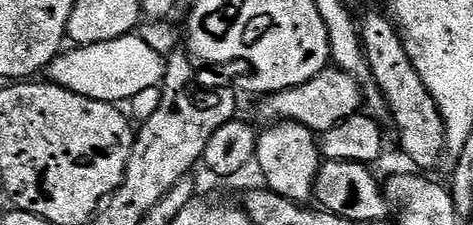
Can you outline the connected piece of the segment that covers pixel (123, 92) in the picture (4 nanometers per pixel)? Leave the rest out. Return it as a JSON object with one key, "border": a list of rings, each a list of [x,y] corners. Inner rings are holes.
{"border":[[[131,33],[124,37],[116,37],[112,41],[100,41],[99,43],[88,43],[75,46],[74,51],[63,50],[54,60],[51,61],[48,68],[49,82],[58,87],[68,89],[77,95],[83,95],[96,101],[122,105],[125,99],[134,99],[137,95],[142,95],[145,91],[161,88],[162,78],[166,76],[167,56],[156,53],[148,41],[142,39],[141,34]]]}

